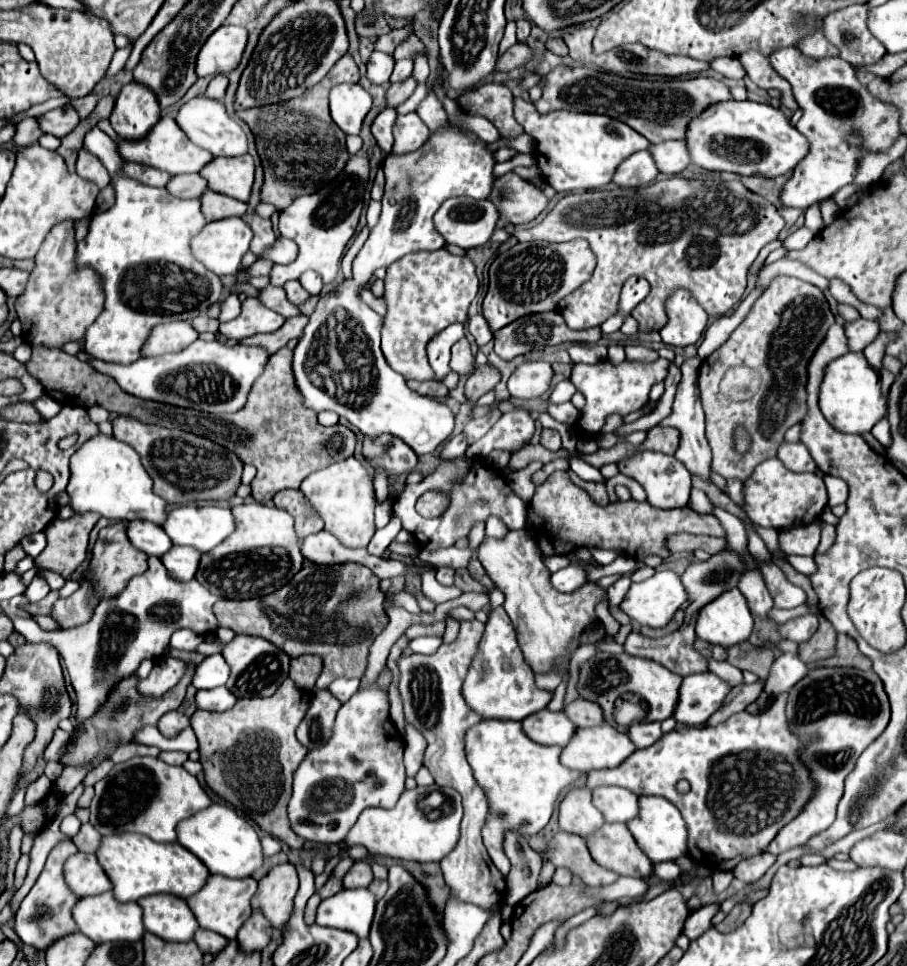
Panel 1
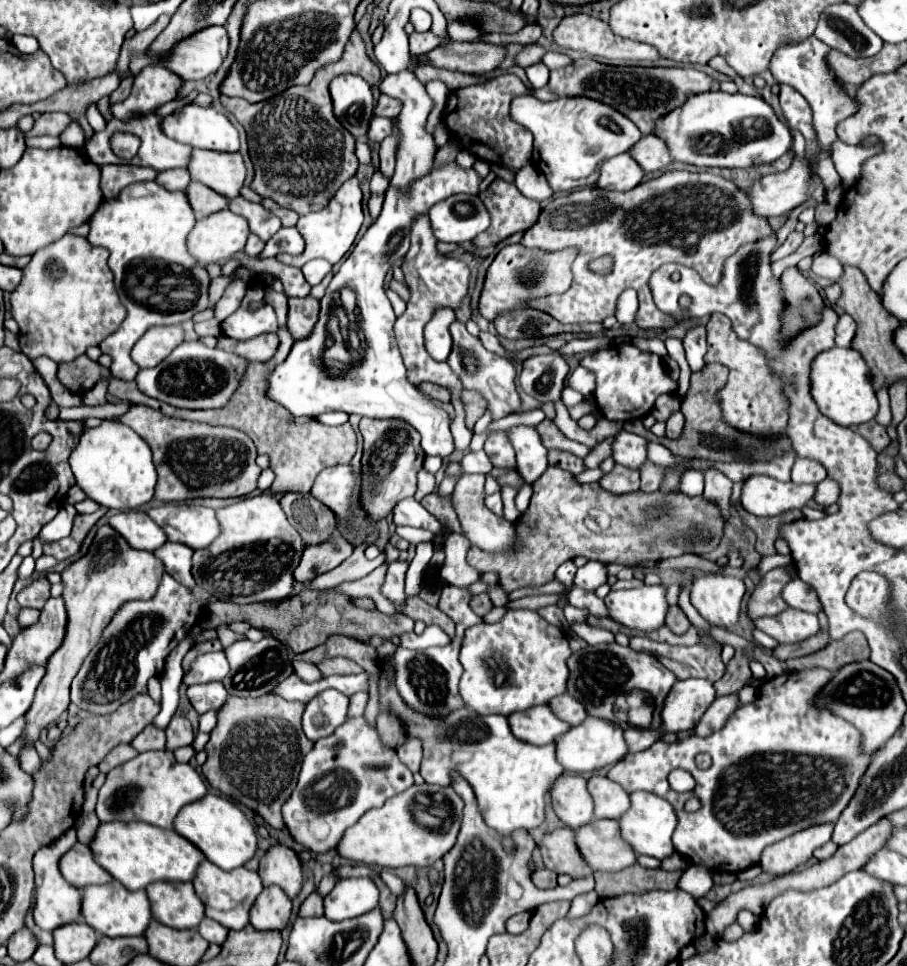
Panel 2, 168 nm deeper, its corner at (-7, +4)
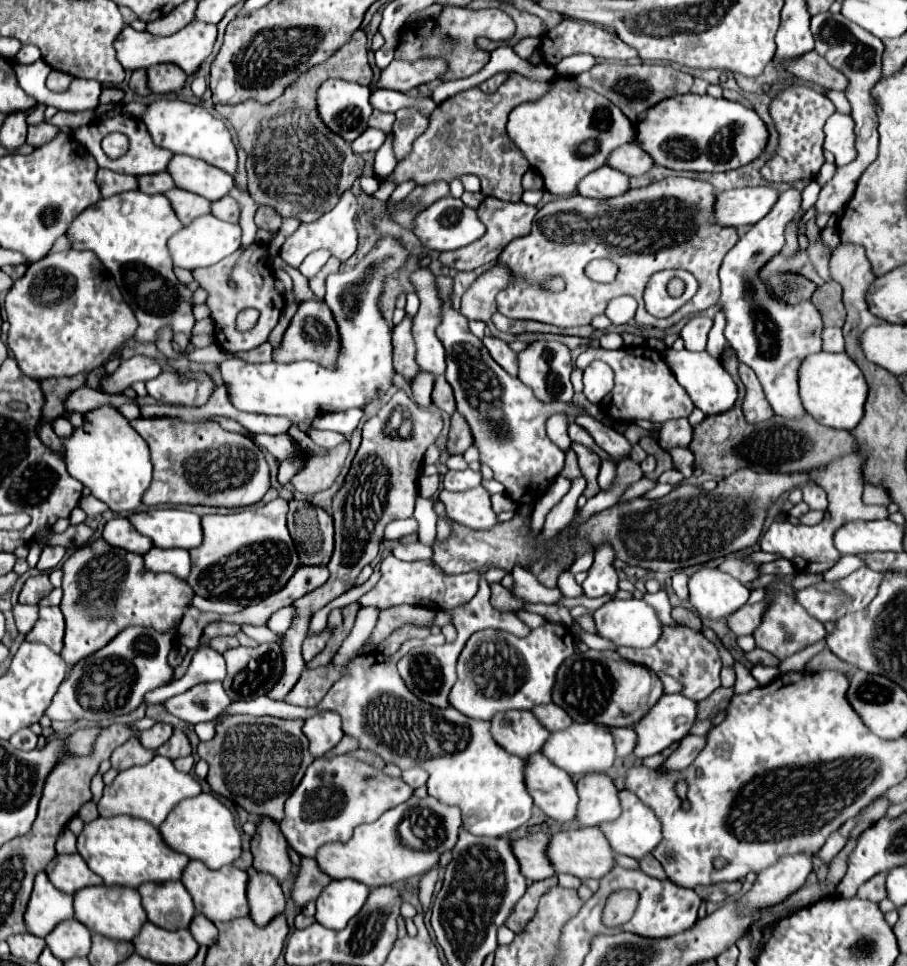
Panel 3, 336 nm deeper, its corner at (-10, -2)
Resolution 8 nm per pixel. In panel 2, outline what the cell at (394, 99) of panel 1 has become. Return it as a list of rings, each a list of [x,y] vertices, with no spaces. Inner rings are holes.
[[[380,95],[374,113],[384,115],[384,117],[396,117],[400,113],[400,109],[402,109],[400,101],[396,101],[394,97],[388,97],[388,95]]]

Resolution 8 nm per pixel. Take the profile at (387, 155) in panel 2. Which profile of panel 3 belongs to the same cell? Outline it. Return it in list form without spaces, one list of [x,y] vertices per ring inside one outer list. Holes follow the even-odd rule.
[[[403,107],[403,111],[397,111],[395,117],[397,119],[393,123],[393,147],[397,159],[401,159],[407,155],[417,135],[421,135],[427,129],[429,119],[423,119],[423,115],[419,115],[419,111],[411,107]]]

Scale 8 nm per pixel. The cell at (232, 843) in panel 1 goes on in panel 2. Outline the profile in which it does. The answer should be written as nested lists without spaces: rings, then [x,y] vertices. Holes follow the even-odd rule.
[[[212,793],[196,801],[196,805],[186,805],[184,811],[176,817],[174,831],[194,843],[208,861],[212,861],[224,871],[244,867],[258,851],[258,835],[252,821],[228,797]]]

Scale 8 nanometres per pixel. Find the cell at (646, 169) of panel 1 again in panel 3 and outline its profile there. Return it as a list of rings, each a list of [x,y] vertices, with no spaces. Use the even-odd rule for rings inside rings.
[[[599,167],[599,171],[591,171],[591,175],[579,181],[577,193],[593,199],[609,199],[625,193],[629,189],[627,181],[629,177],[621,171],[615,171],[611,167]]]

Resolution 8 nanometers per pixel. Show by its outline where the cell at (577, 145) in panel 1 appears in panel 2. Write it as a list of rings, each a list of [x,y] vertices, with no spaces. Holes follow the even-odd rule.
[[[520,95],[512,99],[510,115],[516,123],[532,131],[532,163],[546,175],[550,187],[556,193],[596,185],[600,163],[612,159],[614,155],[630,151],[632,145],[636,145],[636,141],[642,137],[640,129],[628,117],[588,97],[564,97],[544,103],[532,95]]]

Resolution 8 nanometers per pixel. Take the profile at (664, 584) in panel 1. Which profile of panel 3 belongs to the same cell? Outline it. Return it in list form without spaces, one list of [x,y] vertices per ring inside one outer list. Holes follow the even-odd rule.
[[[613,599],[605,603],[601,609],[593,613],[597,635],[609,639],[615,647],[635,647],[645,649],[651,647],[661,637],[661,621],[657,619],[655,611],[641,599],[629,600]]]

